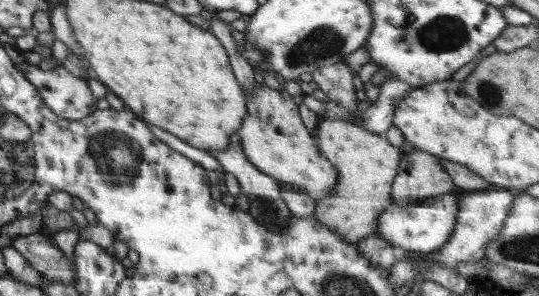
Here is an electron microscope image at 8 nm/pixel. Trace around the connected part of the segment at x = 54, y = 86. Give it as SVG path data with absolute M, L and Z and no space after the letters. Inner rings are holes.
M33 58L26 59L16 67L36 86L44 103L57 116L73 122L85 119L98 109L95 106L95 98L87 86L88 82L79 80L77 76L67 72L65 67L42 70Z

